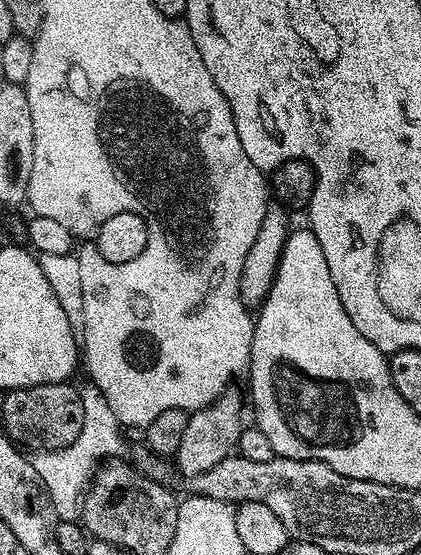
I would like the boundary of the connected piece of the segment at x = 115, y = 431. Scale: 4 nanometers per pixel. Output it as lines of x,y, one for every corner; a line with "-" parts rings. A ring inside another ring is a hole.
91,384
88,391
86,418
80,435
76,435
76,443
63,449
47,449
33,454
36,475
40,475
40,483
50,496
50,508
58,521
79,520
82,512
82,499
90,488
96,470
107,459
118,459
124,454
123,428
118,424
116,415
112,415
112,407
108,407
108,399
104,399
100,387

